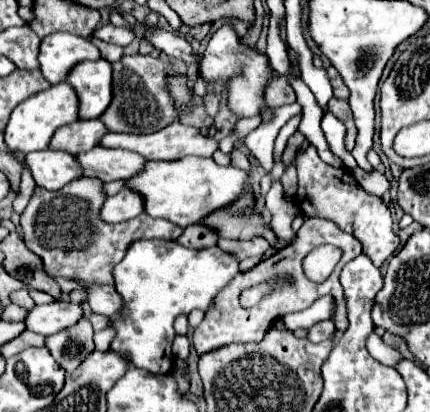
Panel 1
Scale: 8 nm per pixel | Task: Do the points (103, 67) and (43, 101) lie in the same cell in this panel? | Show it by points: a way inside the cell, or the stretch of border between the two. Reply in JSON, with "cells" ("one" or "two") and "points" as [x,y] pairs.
{"cells":"two","points":[[67,81],[76,89],[76,93],[78,94],[79,120]]}

